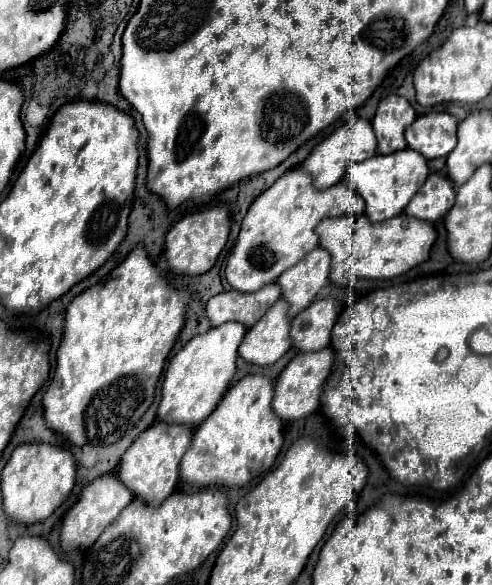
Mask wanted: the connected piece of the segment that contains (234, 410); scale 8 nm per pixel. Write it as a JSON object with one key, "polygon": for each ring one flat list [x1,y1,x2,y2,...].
{"polygon":[[246,375,226,391,220,405,196,429,192,445,180,463,180,479,194,485,242,487,266,473,282,449,282,421,272,411,274,381,264,375]]}

